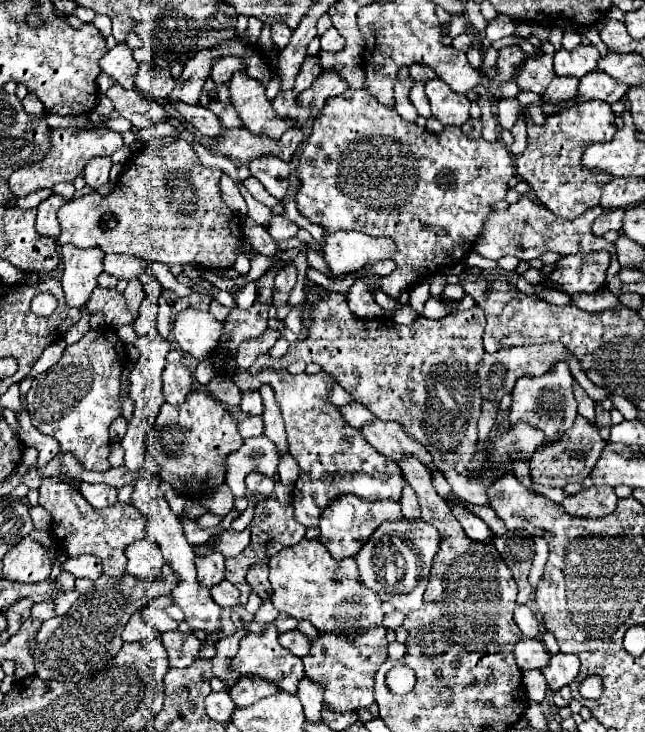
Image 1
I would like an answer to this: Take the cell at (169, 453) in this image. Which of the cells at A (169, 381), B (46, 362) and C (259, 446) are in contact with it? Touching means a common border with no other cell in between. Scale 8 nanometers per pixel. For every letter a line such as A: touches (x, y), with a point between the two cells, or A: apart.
A: touches (179, 404)
B: apart
C: touches (226, 459)

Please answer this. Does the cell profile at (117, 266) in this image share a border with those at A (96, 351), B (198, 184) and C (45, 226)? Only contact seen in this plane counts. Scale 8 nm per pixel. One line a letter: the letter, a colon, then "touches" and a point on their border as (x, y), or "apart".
A: apart
B: touches (129, 254)
C: apart

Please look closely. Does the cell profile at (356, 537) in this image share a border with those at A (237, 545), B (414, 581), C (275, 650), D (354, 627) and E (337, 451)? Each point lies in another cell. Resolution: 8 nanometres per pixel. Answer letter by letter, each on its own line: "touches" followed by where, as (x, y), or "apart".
A: apart
B: touches (376, 529)
C: apart
D: touches (330, 552)
E: touches (356, 496)

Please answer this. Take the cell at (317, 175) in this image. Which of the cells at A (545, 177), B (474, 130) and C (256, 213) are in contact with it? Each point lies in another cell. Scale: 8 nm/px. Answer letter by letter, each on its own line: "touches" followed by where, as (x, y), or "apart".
A: touches (514, 165)
B: touches (467, 136)
C: apart

